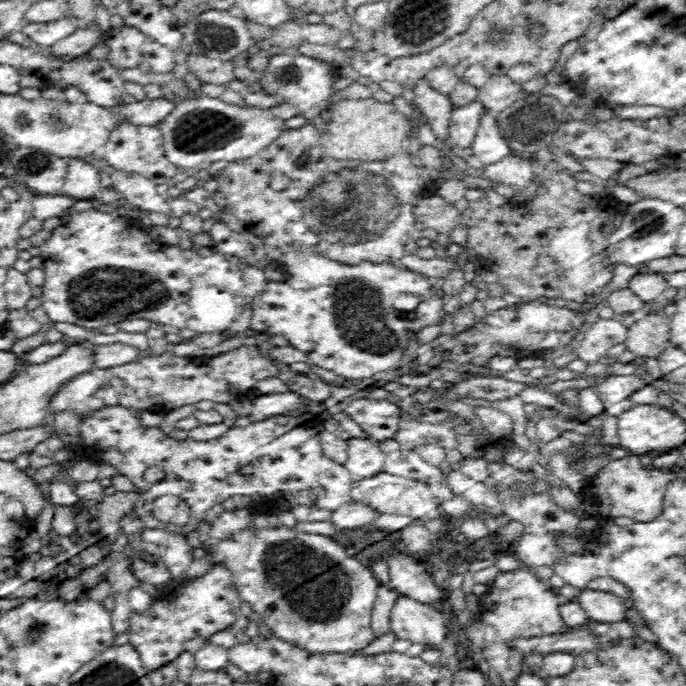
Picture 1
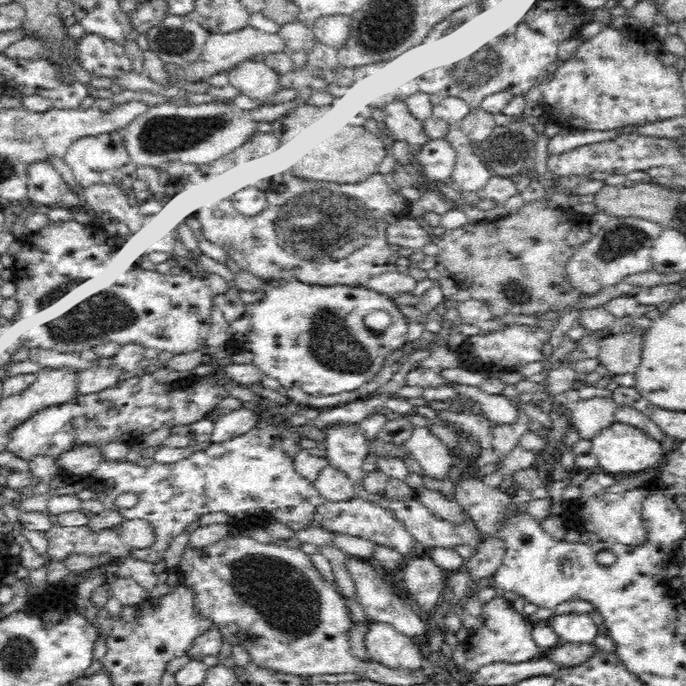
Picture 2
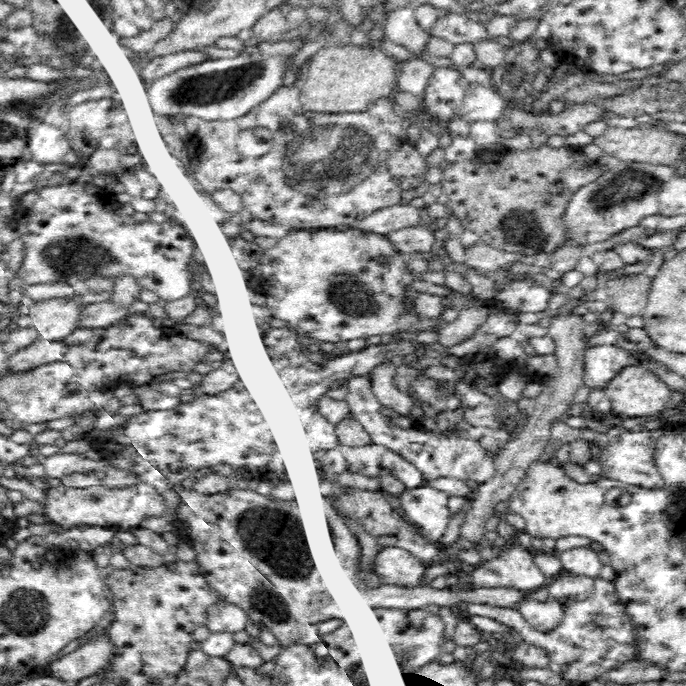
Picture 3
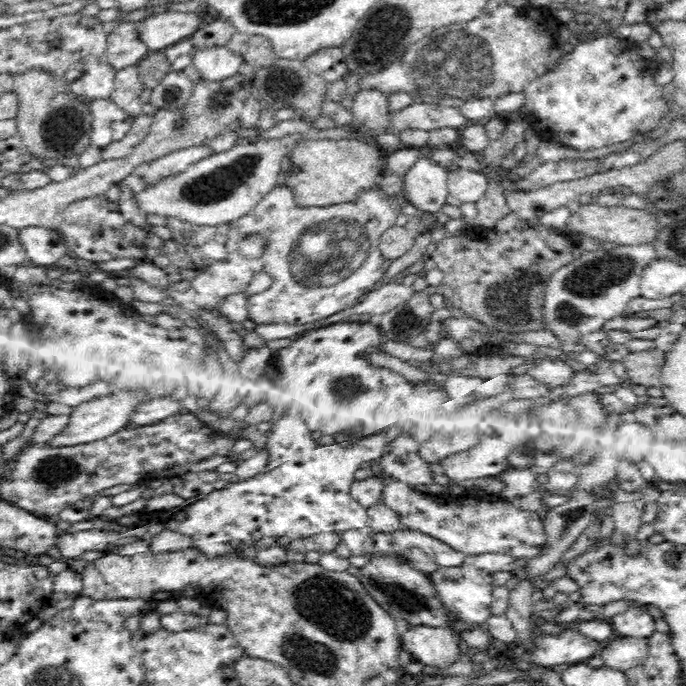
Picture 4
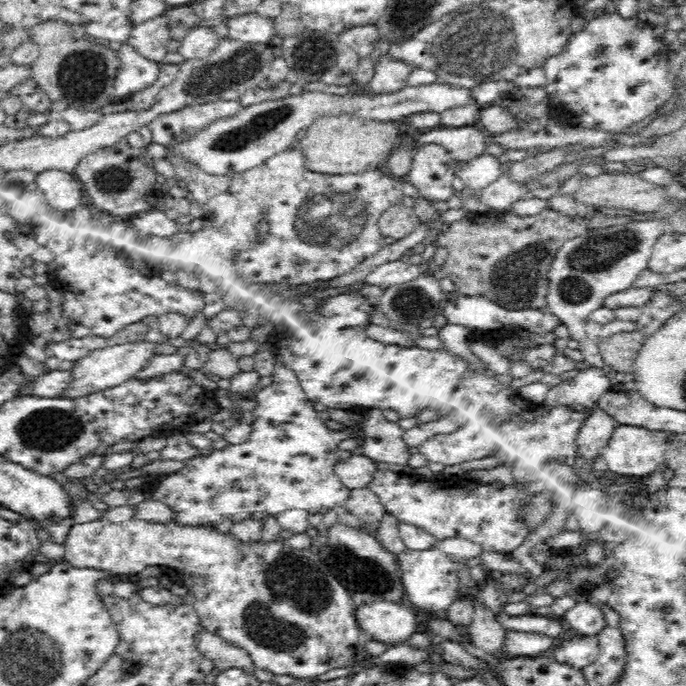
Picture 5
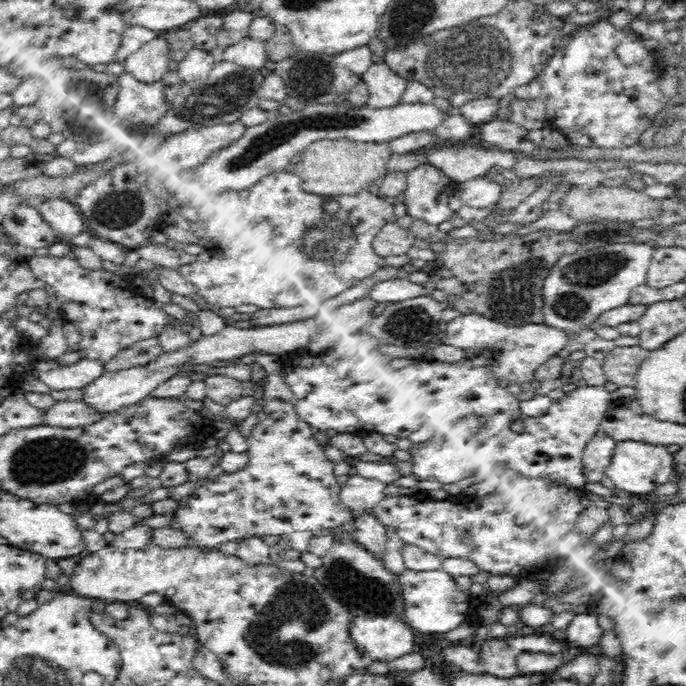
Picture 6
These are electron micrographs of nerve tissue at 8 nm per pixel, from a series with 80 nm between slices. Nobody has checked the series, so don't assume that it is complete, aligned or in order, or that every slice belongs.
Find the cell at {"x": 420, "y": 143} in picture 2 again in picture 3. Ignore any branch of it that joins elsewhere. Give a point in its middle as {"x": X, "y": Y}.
{"x": 402, "y": 27}

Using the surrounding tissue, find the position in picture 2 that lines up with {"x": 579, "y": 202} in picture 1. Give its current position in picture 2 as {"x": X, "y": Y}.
{"x": 554, "y": 221}

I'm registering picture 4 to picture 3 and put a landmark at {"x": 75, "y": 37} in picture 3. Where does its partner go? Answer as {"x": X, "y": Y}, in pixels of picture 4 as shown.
{"x": 66, "y": 140}

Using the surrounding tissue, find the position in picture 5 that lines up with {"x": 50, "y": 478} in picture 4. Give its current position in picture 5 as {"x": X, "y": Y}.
{"x": 45, "y": 435}

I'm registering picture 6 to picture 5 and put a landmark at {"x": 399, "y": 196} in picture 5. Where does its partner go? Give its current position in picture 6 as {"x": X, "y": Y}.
{"x": 397, "y": 216}

